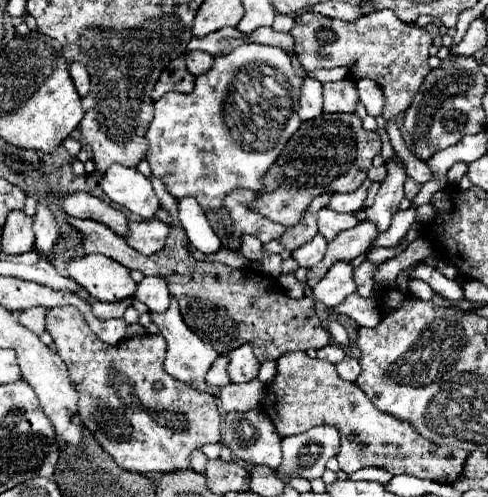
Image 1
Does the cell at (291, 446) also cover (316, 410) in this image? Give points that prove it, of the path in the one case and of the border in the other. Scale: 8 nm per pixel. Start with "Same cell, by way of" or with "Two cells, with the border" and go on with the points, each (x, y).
Two cells, with the border (282, 439), (302, 434), (304, 431), (309, 431), (314, 427), (335, 427), (341, 439), (339, 455), (337, 457)

